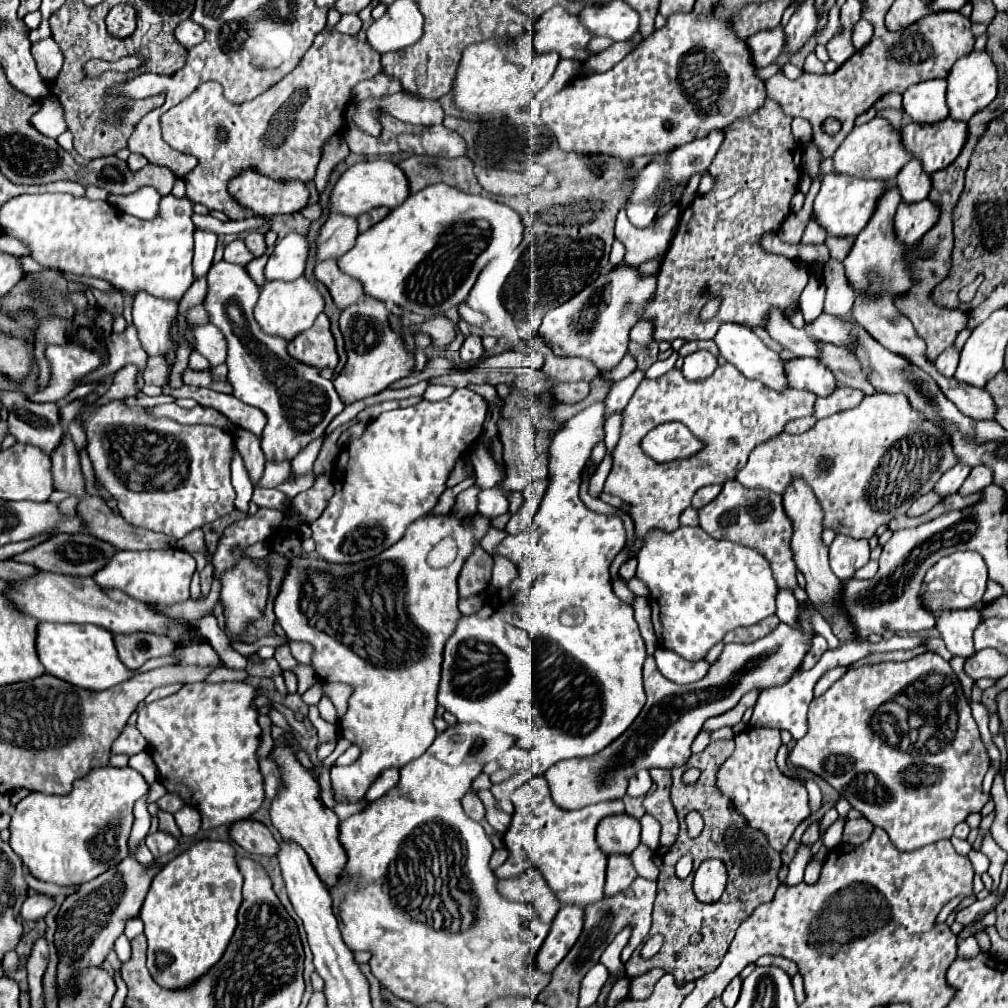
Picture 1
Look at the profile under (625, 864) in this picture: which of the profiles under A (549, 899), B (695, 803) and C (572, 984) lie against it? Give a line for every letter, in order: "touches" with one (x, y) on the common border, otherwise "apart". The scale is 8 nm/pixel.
A: apart
B: apart
C: touches (623, 890)

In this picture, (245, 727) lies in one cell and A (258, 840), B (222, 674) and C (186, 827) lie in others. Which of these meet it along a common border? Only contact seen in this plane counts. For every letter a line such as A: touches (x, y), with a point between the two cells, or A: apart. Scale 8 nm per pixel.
A: touches (239, 819)
B: touches (223, 682)
C: touches (198, 812)

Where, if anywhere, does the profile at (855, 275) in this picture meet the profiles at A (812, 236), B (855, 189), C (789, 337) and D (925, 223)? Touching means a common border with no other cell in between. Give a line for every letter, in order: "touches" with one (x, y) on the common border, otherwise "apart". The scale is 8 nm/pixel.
A: apart
B: touches (873, 209)
C: apart
D: touches (894, 229)

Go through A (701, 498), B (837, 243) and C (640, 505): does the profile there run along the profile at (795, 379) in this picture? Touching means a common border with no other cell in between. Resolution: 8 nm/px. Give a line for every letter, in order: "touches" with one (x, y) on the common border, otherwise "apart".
A: apart
B: apart
C: touches (804, 389)

